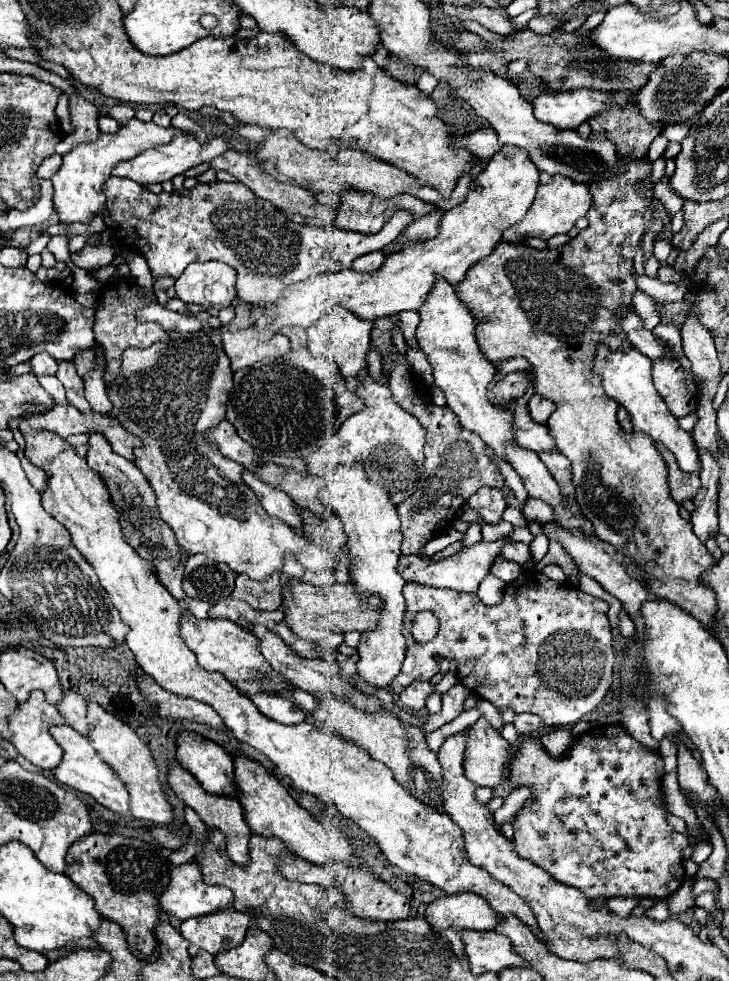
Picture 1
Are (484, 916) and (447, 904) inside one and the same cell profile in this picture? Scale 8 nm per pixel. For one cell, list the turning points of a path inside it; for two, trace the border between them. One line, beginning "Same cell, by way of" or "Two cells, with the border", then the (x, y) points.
Same cell, by way of (467, 910)

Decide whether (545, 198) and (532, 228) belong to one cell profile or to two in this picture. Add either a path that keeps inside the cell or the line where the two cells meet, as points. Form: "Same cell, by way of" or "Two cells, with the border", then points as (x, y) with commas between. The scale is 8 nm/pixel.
Same cell, by way of (548, 212)

